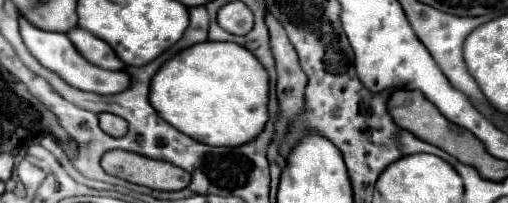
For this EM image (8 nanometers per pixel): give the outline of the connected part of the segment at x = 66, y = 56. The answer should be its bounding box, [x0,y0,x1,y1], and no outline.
[19,18,131,94]

